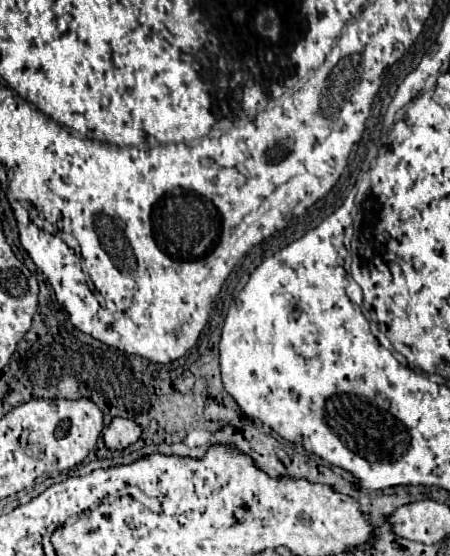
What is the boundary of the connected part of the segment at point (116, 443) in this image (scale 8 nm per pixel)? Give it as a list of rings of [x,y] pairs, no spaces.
[[[115,417],[111,421],[111,425],[103,431],[103,441],[105,441],[107,449],[121,451],[121,449],[127,449],[129,445],[133,445],[139,439],[139,435],[141,435],[141,429],[135,421]]]

